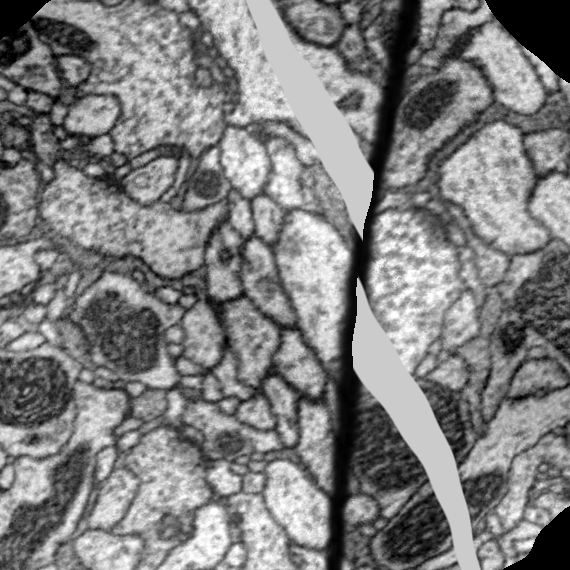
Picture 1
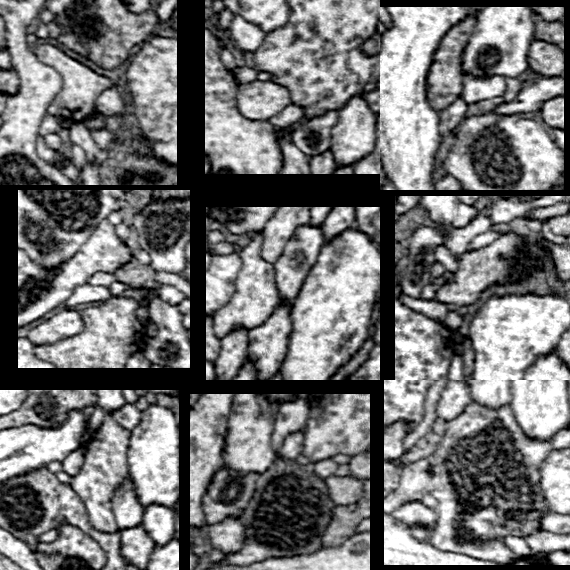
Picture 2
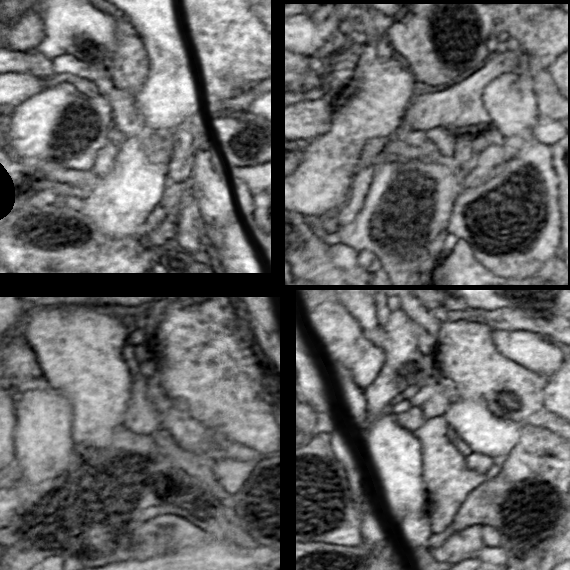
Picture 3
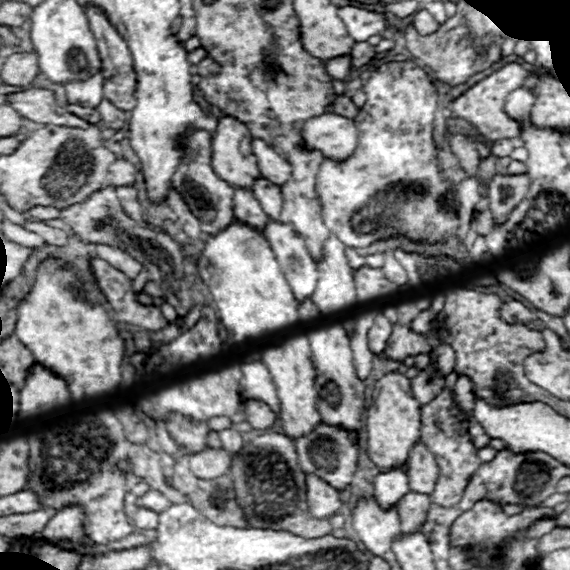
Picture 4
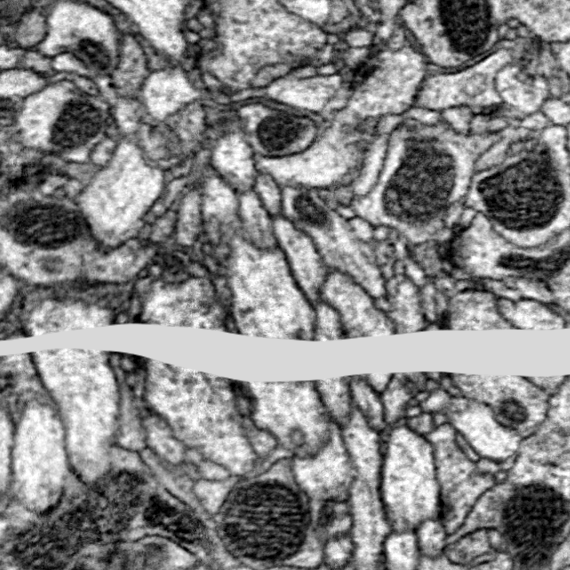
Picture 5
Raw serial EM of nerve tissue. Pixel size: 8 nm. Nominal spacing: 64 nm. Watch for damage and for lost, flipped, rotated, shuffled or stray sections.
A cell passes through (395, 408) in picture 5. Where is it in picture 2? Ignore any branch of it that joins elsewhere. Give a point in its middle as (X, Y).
(171, 347)

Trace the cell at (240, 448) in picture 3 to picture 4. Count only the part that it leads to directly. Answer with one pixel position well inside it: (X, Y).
(230, 439)

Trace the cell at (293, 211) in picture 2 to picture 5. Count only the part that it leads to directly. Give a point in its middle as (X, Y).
(343, 251)

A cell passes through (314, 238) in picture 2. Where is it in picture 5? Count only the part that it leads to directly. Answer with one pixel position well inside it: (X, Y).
(309, 271)

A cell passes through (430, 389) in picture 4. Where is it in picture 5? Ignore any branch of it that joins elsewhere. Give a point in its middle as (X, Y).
(419, 425)

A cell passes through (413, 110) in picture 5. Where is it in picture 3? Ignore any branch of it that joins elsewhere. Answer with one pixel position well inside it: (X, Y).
(418, 139)

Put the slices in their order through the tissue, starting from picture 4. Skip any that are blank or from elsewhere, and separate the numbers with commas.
4, 2, 1, 3, 5

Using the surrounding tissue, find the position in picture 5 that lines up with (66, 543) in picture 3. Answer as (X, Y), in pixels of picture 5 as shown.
(61, 562)

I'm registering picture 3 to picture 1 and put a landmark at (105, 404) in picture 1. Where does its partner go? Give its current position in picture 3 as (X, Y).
(454, 273)

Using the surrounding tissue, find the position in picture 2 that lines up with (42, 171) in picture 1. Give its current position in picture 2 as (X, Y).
(157, 30)

